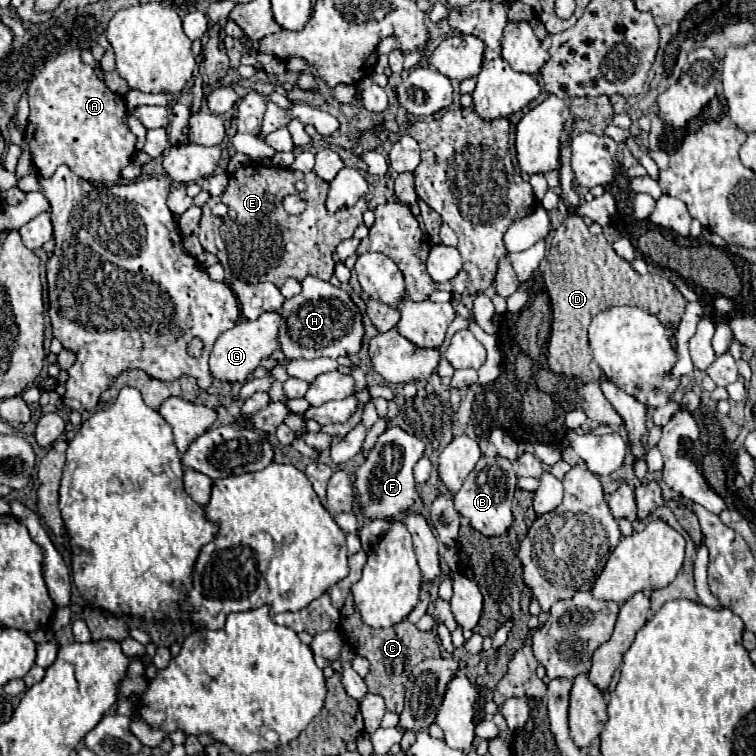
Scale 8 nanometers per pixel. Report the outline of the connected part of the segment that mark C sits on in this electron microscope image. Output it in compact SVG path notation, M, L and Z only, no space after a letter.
M354 608L352 616L346 616L340 620L340 630L346 636L348 646L362 658L370 662L370 672L364 678L368 684L368 690L372 694L378 694L384 698L386 708L392 712L400 712L404 706L404 692L406 692L406 680L412 672L412 668L422 662L424 658L438 658L440 656L440 644L436 632L422 632L412 622L402 620L396 626L390 628L370 628L362 622L360 612Z

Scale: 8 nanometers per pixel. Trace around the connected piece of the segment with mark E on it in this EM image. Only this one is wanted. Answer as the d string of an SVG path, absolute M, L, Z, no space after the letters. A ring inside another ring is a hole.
M264 164L242 166L230 174L228 186L220 196L220 200L228 206L228 214L224 218L214 218L206 206L202 208L198 234L200 244L204 250L218 256L228 280L236 278L248 284L272 282L278 288L288 278L296 278L298 282L302 282L306 276L330 280L334 274L332 254L336 246L354 234L356 226L363 222L368 205L361 198L350 208L328 212L326 194L328 182L318 178L314 172L302 174L290 168ZM302 176L308 182L308 190L302 196L308 208L302 214L288 214L282 206L282 200L294 192L292 184Z

